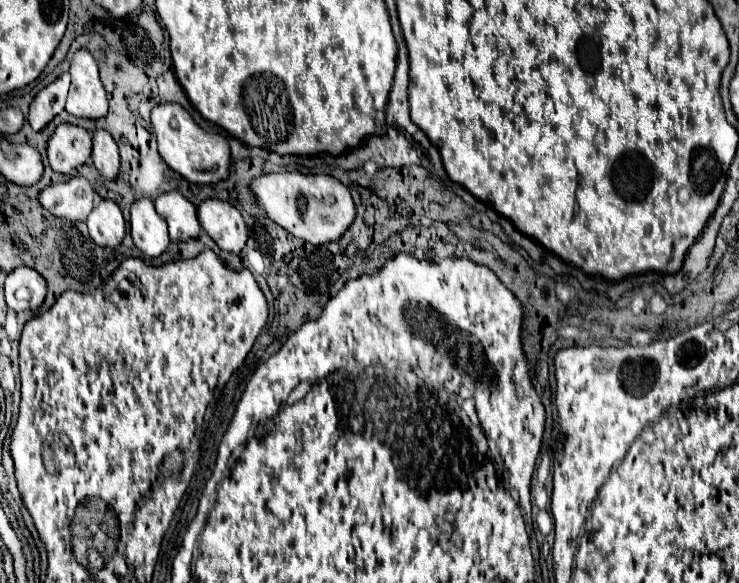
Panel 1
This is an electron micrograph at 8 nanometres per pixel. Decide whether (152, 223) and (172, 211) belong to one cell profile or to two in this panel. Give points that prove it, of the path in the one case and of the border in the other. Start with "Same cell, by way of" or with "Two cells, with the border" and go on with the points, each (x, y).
Two cells, with the border (154, 201), (156, 210), (161, 214), (161, 217), (165, 218), (165, 221), (167, 222), (167, 229), (172, 243)

